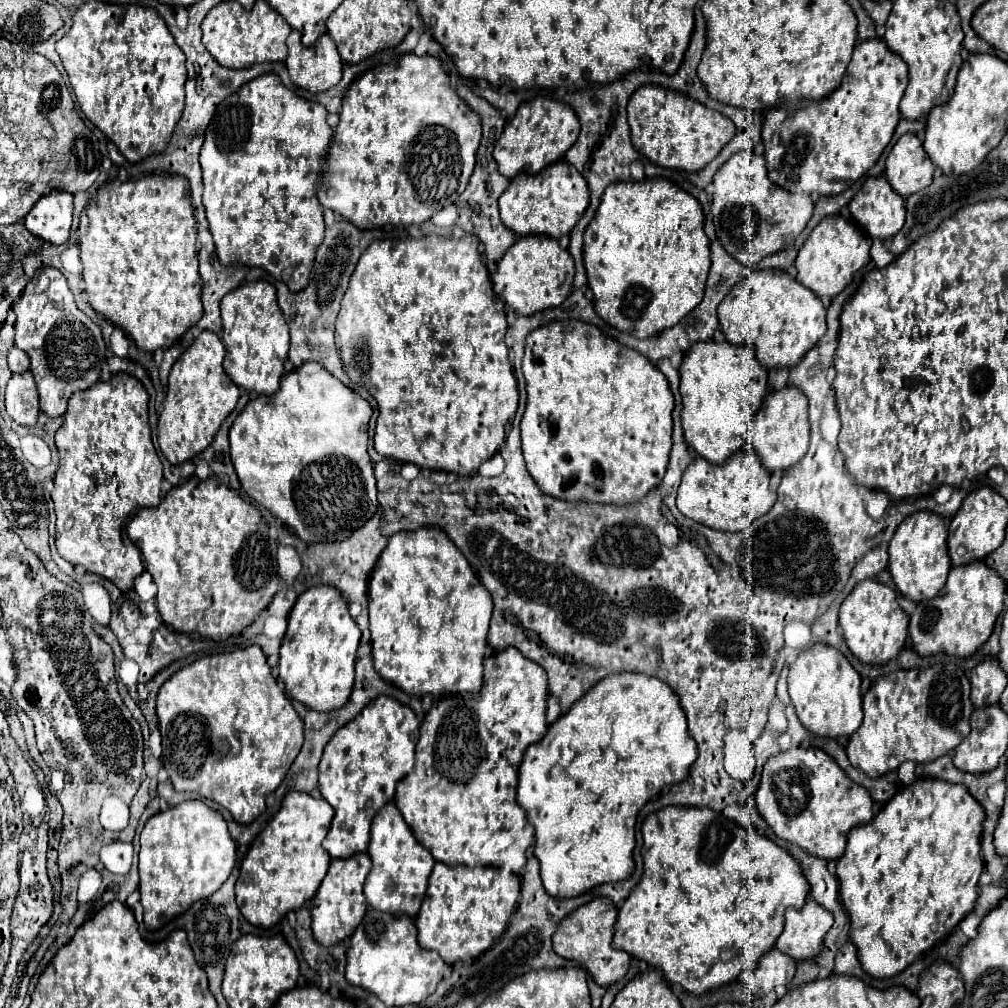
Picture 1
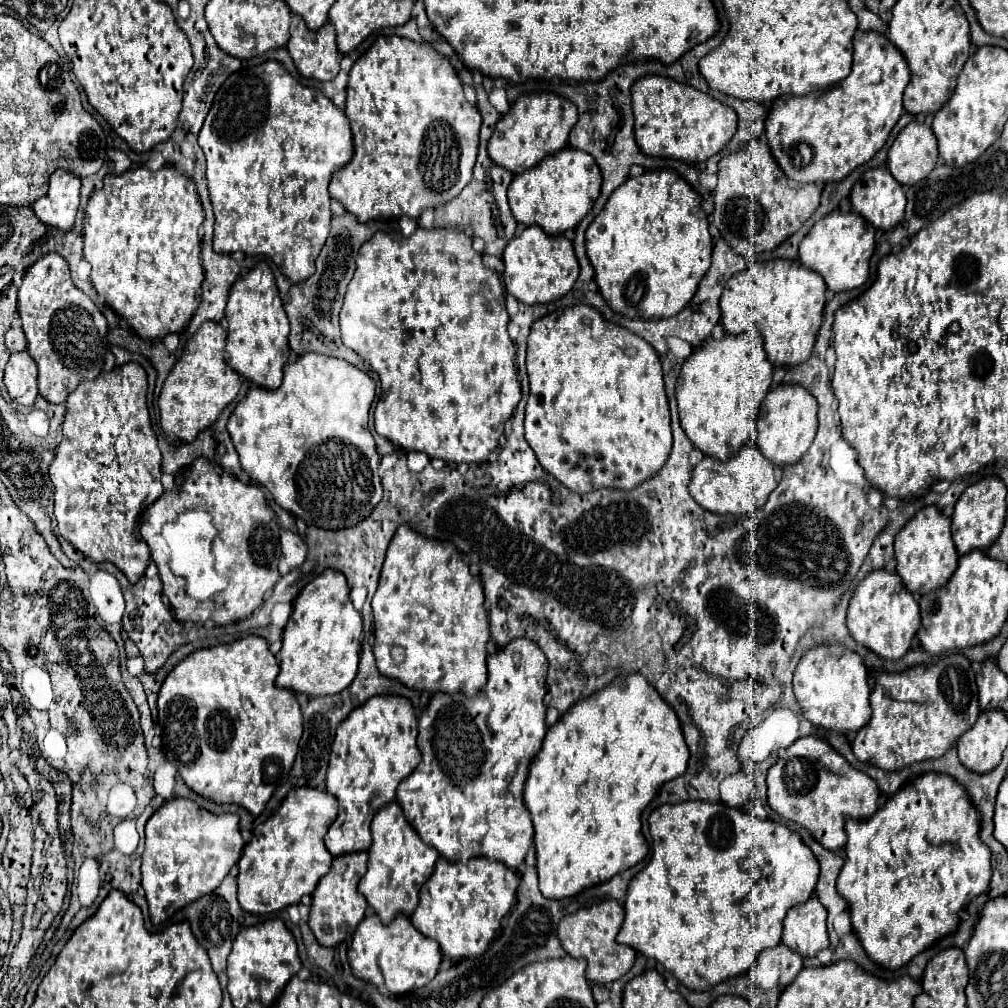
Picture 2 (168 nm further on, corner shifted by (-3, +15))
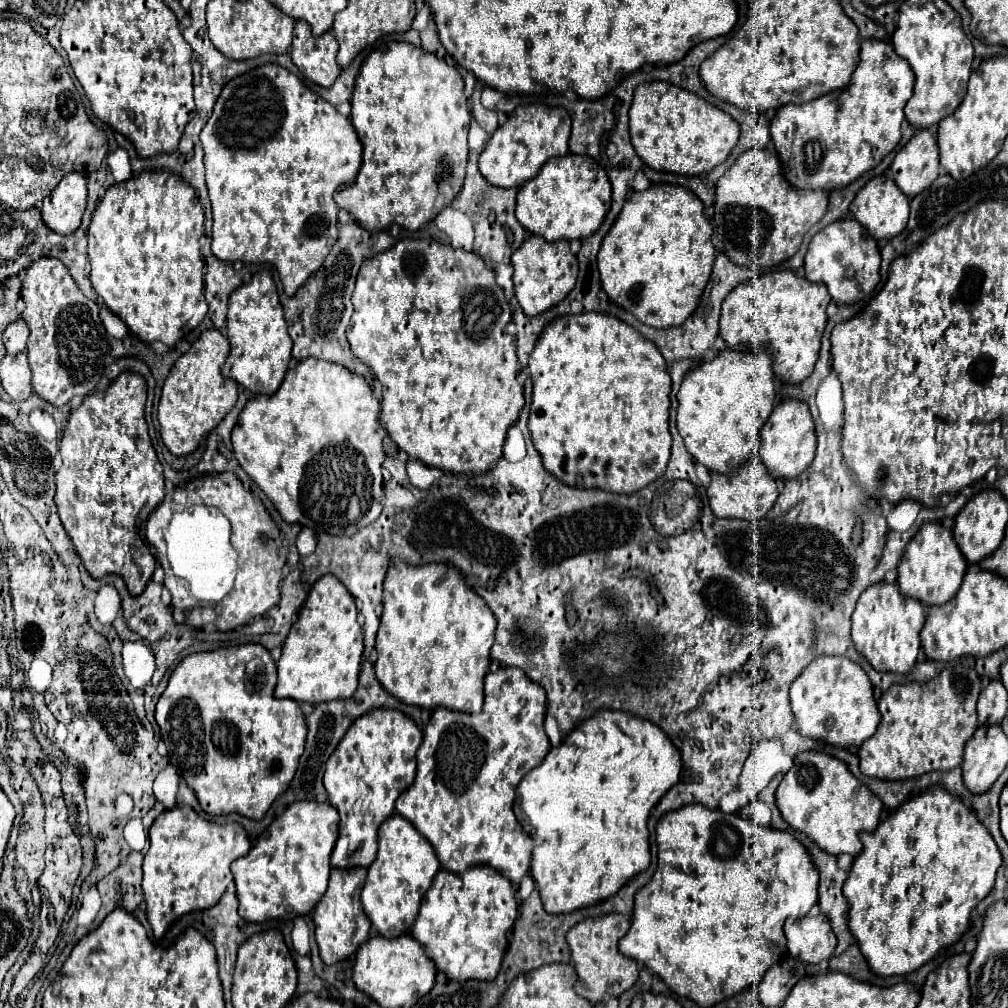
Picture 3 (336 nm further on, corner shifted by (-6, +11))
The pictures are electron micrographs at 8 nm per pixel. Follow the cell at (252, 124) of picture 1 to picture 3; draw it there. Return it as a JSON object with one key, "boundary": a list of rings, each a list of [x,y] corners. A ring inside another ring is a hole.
{"boundary":[[[264,64],[258,68],[248,70],[246,74],[230,80],[216,104],[214,104],[214,112],[210,116],[210,120],[206,122],[206,126],[202,128],[200,134],[200,142],[204,146],[204,164],[206,164],[206,184],[208,184],[208,192],[210,192],[210,202],[212,202],[212,214],[214,214],[214,232],[212,232],[212,254],[222,260],[222,262],[234,262],[234,260],[242,260],[242,262],[250,262],[250,264],[260,264],[260,262],[270,262],[278,268],[284,292],[288,296],[292,296],[324,262],[326,254],[330,252],[332,244],[338,238],[338,206],[332,198],[334,190],[344,184],[344,182],[352,182],[360,170],[362,164],[362,144],[358,140],[358,134],[350,122],[350,118],[342,116],[330,102],[326,102],[324,98],[320,98],[316,92],[312,92],[308,86],[304,86],[296,74],[288,72],[286,68],[278,66],[278,64]]]}

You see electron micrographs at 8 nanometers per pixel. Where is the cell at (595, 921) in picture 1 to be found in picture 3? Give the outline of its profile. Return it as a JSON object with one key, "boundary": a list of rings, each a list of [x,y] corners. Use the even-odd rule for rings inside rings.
{"boundary":[[[618,912],[598,916],[598,918],[586,918],[580,924],[572,926],[566,940],[572,952],[572,962],[578,974],[578,982],[574,990],[590,1000],[592,1004],[600,1002],[606,994],[608,996],[620,996],[626,992],[638,978],[638,964],[636,960],[620,954],[618,950],[618,940],[628,932],[630,928],[630,918]]]}

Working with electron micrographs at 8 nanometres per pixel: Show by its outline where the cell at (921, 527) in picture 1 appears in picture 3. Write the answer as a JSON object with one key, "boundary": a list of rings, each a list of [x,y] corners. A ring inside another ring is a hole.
{"boundary":[[[926,522],[914,534],[914,538],[908,542],[908,546],[904,550],[904,556],[898,564],[896,582],[900,586],[900,592],[924,602],[926,606],[944,604],[944,602],[952,600],[952,596],[956,596],[956,592],[962,584],[962,578],[966,574],[966,568],[968,568],[968,564],[966,564],[960,548],[956,548],[952,530],[948,530],[936,522]]]}

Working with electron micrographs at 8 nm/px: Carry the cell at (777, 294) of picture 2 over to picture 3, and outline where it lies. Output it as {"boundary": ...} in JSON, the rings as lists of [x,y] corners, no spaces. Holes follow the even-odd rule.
{"boundary":[[[780,270],[762,274],[748,282],[738,284],[722,302],[722,316],[720,316],[720,336],[726,340],[730,348],[755,350],[764,348],[774,358],[774,374],[790,384],[800,384],[806,380],[818,360],[820,340],[826,326],[826,308],[830,304],[828,290],[824,284],[812,284],[804,276],[794,270]]]}

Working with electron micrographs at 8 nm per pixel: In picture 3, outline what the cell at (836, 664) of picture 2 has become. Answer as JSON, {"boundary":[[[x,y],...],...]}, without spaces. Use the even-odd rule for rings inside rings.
{"boundary":[[[818,656],[790,686],[790,706],[798,732],[834,746],[850,748],[868,740],[880,722],[874,688],[868,674],[846,656]]]}

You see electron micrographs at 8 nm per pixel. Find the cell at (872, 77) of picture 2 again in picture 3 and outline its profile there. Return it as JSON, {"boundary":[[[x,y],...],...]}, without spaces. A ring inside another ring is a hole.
{"boundary":[[[862,40],[860,44],[860,62],[852,74],[846,90],[836,90],[832,94],[820,96],[800,106],[786,104],[776,110],[776,116],[770,124],[770,136],[776,146],[776,152],[784,164],[784,176],[796,188],[822,188],[836,190],[852,184],[864,172],[872,170],[880,160],[892,152],[900,142],[900,126],[904,120],[904,106],[912,96],[914,72],[910,64],[896,54],[888,40]]]}

